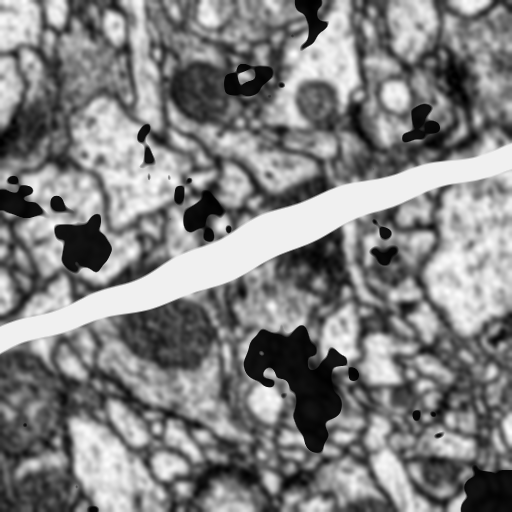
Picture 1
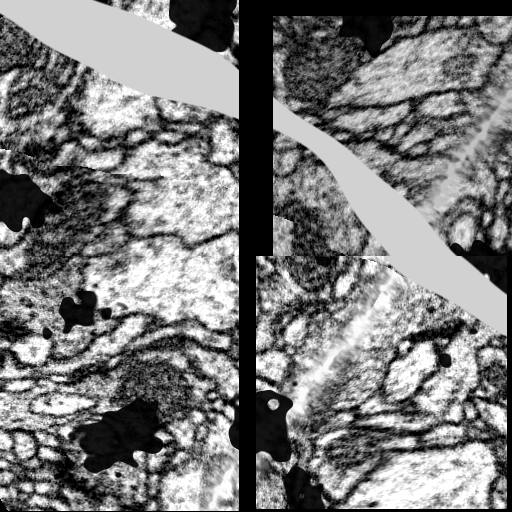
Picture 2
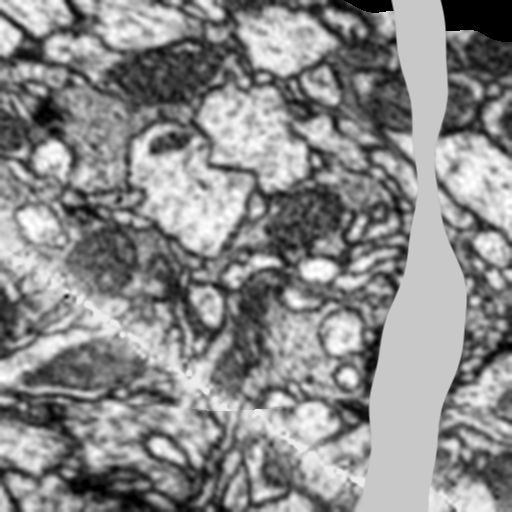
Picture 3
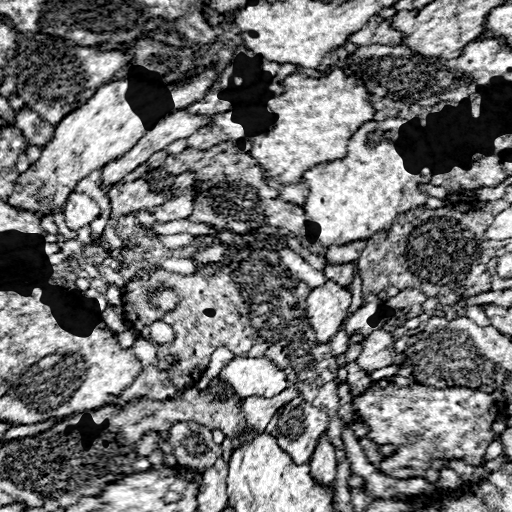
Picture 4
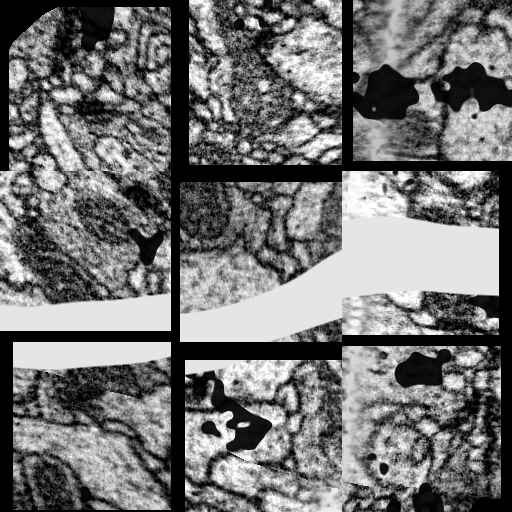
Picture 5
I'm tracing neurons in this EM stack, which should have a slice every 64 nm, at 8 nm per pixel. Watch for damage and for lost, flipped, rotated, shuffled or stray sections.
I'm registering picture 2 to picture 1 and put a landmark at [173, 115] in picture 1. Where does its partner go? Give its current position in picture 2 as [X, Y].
[161, 343]

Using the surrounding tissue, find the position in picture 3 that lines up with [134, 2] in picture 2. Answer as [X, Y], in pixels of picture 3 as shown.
[288, 3]

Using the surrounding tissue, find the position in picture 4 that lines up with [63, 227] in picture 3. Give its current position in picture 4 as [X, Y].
[493, 219]

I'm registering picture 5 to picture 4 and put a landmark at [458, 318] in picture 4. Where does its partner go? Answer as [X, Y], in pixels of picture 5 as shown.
[229, 121]

